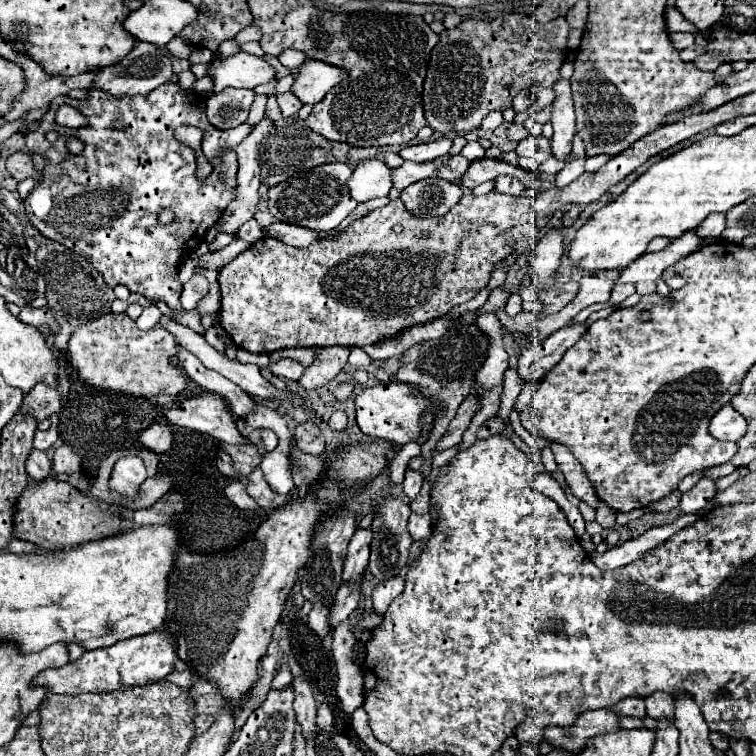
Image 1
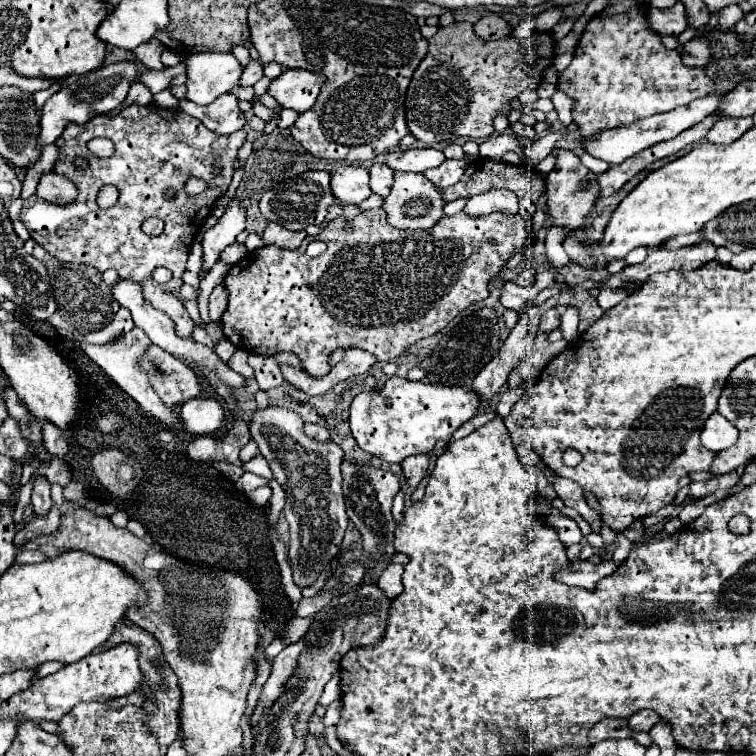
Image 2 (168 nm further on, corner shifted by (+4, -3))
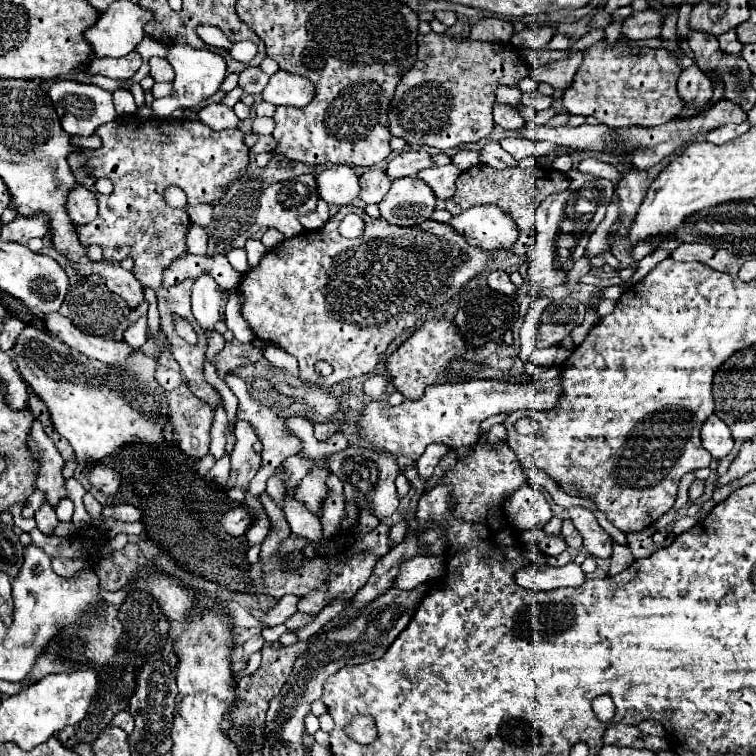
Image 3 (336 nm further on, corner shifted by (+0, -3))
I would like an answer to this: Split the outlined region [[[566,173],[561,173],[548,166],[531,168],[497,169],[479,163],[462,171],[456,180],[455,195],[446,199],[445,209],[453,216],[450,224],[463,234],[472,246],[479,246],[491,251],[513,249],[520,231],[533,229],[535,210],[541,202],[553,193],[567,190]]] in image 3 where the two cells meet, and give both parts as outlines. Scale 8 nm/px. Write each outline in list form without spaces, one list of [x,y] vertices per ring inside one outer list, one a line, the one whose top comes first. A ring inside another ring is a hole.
[[[479,163],[476,166],[462,171],[456,180],[455,195],[446,199],[445,209],[452,216],[461,214],[467,208],[480,204],[496,204],[511,214],[519,231],[528,232],[533,229],[535,210],[541,202],[553,193],[567,190],[568,181],[566,173],[561,173],[548,166],[531,166],[531,168],[519,168],[515,165],[512,168],[497,169],[486,164]]]
[[[480,204],[467,208],[450,221],[467,242],[491,251],[513,249],[519,228],[515,219],[496,204]]]

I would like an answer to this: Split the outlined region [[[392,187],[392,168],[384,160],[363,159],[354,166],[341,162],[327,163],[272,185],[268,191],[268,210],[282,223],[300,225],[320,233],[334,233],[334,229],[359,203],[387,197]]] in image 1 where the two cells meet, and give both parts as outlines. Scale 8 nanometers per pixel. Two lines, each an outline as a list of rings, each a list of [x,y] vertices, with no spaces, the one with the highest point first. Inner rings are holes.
[[[374,158],[363,159],[354,165],[348,180],[351,197],[359,203],[387,197],[392,187],[392,168],[384,160]]]
[[[327,163],[272,185],[268,191],[269,213],[282,223],[300,225],[320,233],[334,233],[334,229],[359,205],[348,190],[353,168],[347,163]]]

